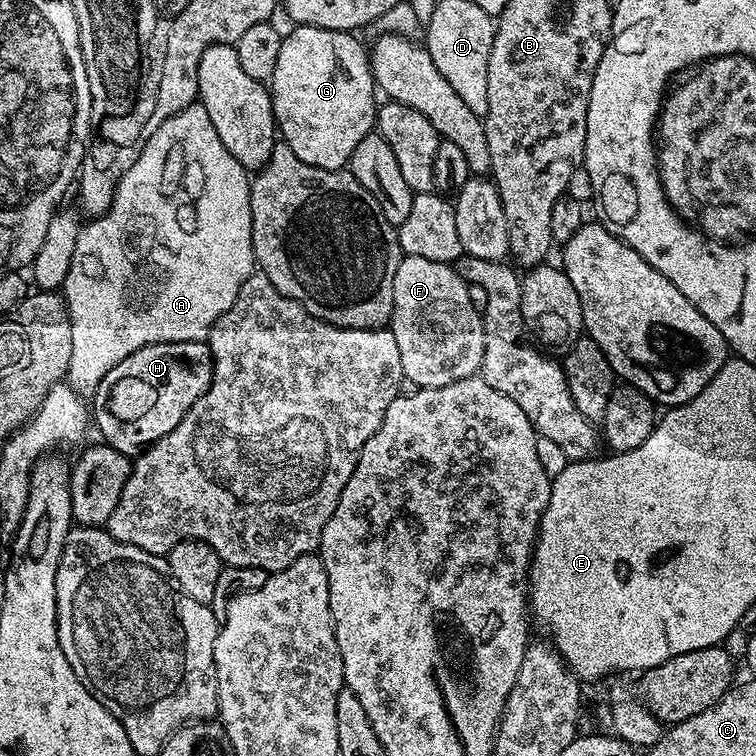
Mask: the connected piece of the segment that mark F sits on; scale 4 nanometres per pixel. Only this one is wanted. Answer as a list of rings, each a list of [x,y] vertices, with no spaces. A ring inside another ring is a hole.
[[[413,256],[401,259],[398,270],[394,270],[394,310],[390,329],[398,344],[404,379],[416,388],[450,386],[450,382],[470,378],[480,371],[484,349],[484,317],[481,309],[470,302],[468,284],[463,275],[451,264],[430,262],[430,258]]]

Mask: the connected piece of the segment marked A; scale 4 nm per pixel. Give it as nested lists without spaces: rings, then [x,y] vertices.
[[[197,102],[186,106],[186,110],[182,110],[170,118],[166,118],[166,122],[162,122],[162,126],[158,126],[158,130],[154,130],[154,134],[146,142],[142,154],[138,154],[138,162],[134,162],[134,166],[130,166],[130,170],[126,170],[126,174],[122,174],[122,178],[118,182],[118,190],[112,199],[110,210],[106,214],[89,219],[80,229],[80,233],[76,239],[76,245],[74,246],[74,262],[70,266],[70,274],[66,274],[66,282],[62,289],[64,304],[68,307],[68,317],[70,318],[70,366],[68,367],[68,375],[66,377],[67,384],[72,387],[79,396],[92,398],[95,397],[102,378],[106,378],[106,374],[110,374],[110,370],[114,370],[114,366],[118,366],[118,362],[122,362],[122,358],[130,358],[130,354],[134,354],[134,350],[142,350],[142,346],[165,344],[166,342],[207,341],[214,322],[218,322],[218,318],[222,318],[222,314],[226,314],[226,310],[230,310],[230,306],[234,306],[234,302],[240,296],[240,291],[246,282],[246,278],[252,276],[255,268],[256,255],[252,249],[252,211],[250,210],[249,169],[244,168],[242,162],[238,162],[238,158],[234,158],[234,154],[230,154],[230,150],[226,150],[226,146],[222,146],[222,138],[218,138],[218,130],[214,130],[214,122],[210,122],[210,114],[206,114],[203,104]]]

